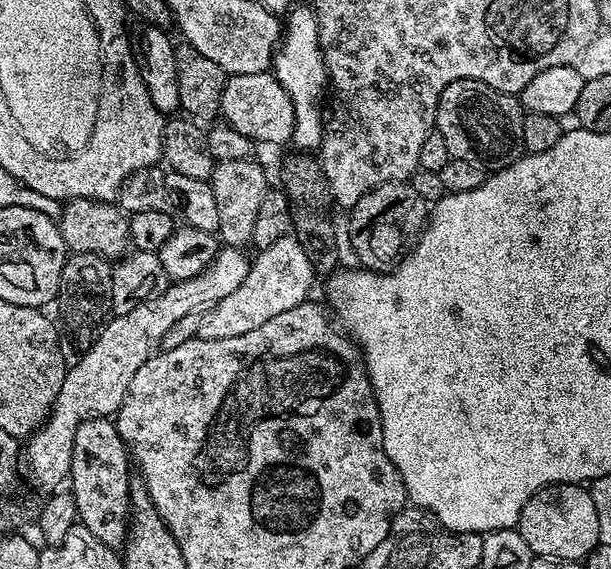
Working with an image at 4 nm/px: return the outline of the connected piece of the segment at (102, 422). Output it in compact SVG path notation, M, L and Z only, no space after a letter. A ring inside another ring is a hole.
M97 417L78 425L78 433L74 433L70 493L76 502L76 513L82 526L90 529L98 541L113 549L123 548L128 537L132 509L132 483L128 479L128 467L128 448L124 446L111 418Z

